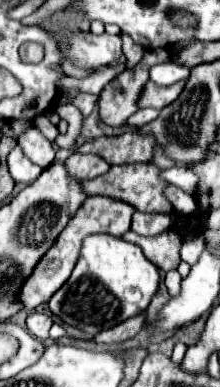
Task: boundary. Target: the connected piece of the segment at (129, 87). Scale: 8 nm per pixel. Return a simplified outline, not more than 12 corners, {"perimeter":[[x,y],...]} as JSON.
{"perimeter":[[151,49],[135,69],[105,85],[101,119],[127,125],[139,109],[149,67],[169,61],[167,49]]}

